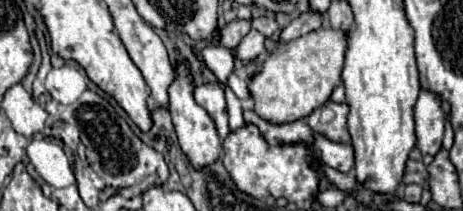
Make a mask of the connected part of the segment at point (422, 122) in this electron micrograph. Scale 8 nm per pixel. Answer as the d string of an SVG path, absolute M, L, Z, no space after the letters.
M426 90L420 92L418 102L414 106L414 120L416 120L416 146L422 154L436 154L442 148L444 136L444 112L440 108L440 100L436 94Z

